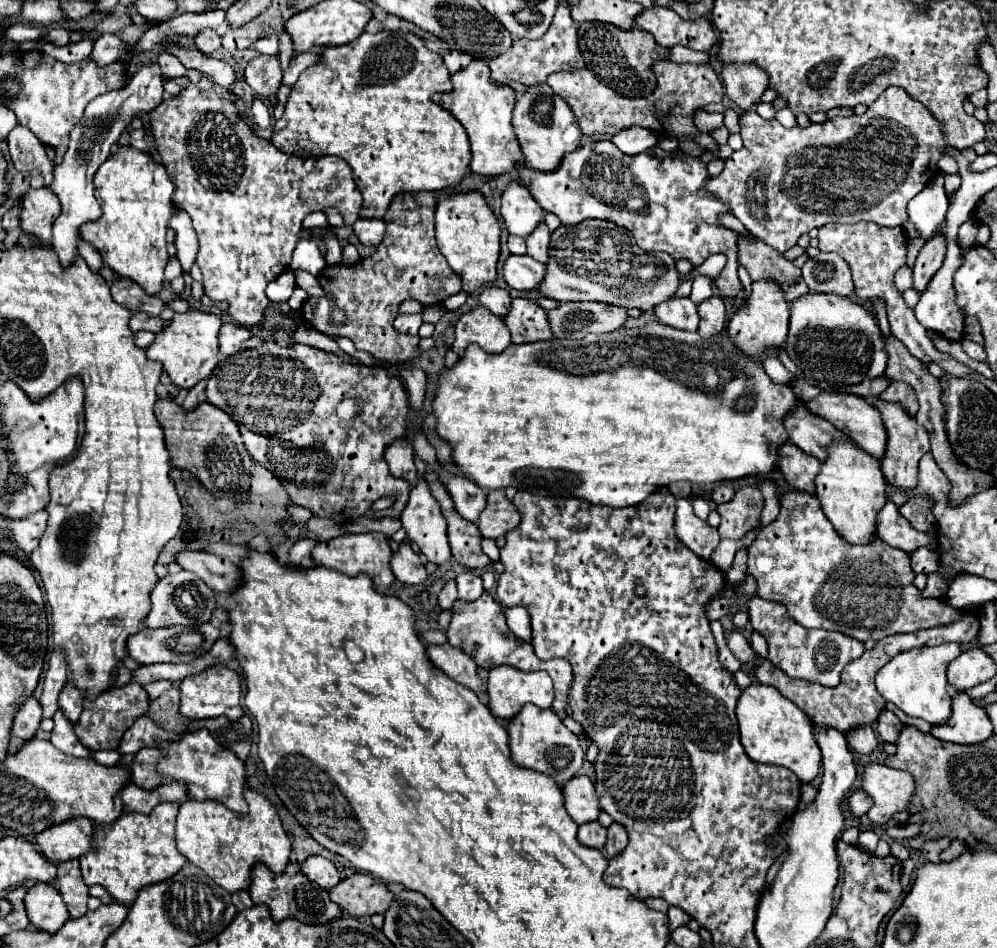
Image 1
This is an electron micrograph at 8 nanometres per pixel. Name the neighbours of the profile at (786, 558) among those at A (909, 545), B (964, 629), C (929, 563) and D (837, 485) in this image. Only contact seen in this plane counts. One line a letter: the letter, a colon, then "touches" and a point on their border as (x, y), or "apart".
A: touches (893, 546)
B: touches (921, 629)
C: touches (910, 565)
D: touches (835, 529)

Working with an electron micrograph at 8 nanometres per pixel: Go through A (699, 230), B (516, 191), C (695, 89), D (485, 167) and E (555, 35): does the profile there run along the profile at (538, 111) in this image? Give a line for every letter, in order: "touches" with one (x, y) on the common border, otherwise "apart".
A: touches (556, 168)
B: apart
C: touches (568, 105)
D: touches (515, 133)
E: touches (536, 84)

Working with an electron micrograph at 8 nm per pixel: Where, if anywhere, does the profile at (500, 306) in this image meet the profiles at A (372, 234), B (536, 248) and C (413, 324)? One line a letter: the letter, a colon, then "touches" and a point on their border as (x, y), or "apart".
A: apart
B: apart
C: apart

